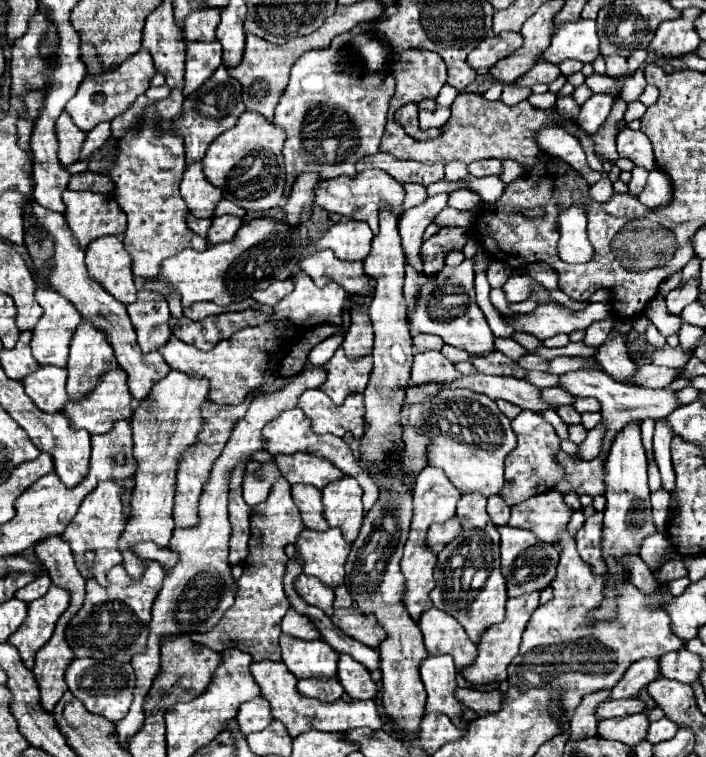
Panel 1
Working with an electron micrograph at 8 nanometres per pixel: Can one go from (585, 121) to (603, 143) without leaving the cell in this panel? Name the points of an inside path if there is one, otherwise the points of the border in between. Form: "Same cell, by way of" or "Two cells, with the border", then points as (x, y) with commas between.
Two cells, with the border (590, 136), (595, 135), (601, 129), (601, 126), (604, 124), (604, 121), (606, 121), (608, 115), (611, 113), (612, 105), (615, 104), (617, 95)

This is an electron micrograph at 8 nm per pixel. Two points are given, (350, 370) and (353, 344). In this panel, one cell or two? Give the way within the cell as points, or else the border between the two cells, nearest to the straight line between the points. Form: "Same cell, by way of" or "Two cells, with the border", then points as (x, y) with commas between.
Two cells, with the border (342, 346), (342, 349), (344, 349), (346, 357), (348, 357), (348, 359), (356, 360), (365, 356), (371, 356)

